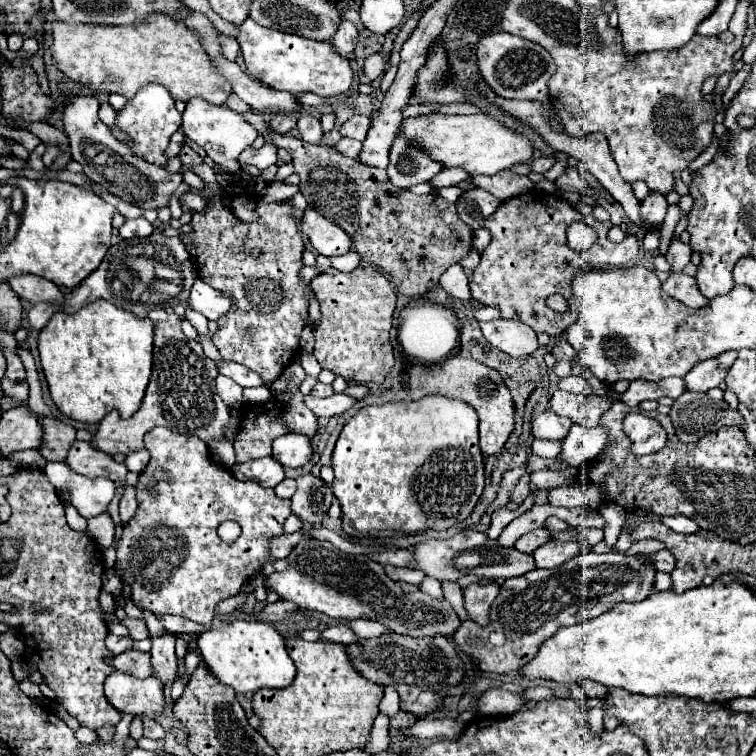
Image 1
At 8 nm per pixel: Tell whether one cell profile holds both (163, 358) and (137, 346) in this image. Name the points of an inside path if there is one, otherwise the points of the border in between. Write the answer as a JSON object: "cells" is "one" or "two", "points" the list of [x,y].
{"cells":"two","points":[[103,418],[110,411],[118,410],[124,419],[129,419],[142,406],[142,401],[153,372],[154,322],[148,316]]}

